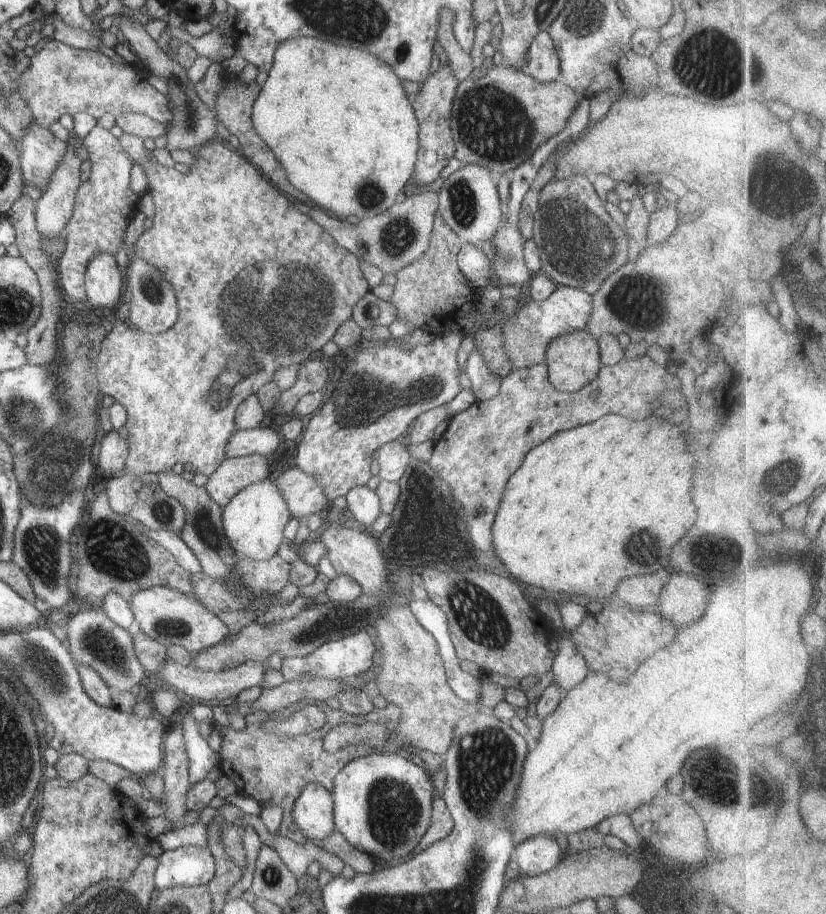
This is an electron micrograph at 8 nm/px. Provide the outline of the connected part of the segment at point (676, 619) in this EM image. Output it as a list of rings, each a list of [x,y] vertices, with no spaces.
[[[670,570],[670,576],[664,582],[656,607],[658,613],[672,624],[676,624],[676,627],[684,626],[698,620],[704,614],[704,606],[706,606],[706,590],[696,580],[696,576]]]

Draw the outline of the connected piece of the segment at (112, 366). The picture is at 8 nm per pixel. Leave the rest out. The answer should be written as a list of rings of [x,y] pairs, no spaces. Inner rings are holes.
[[[124,133],[119,138],[122,148],[133,160],[133,165],[138,162],[146,171],[146,192],[152,195],[155,204],[155,216],[153,226],[145,230],[133,244],[135,256],[145,260],[156,268],[164,268],[164,278],[172,282],[172,288],[178,300],[178,320],[163,333],[147,333],[130,327],[128,323],[117,322],[114,328],[104,337],[101,351],[97,358],[96,376],[99,382],[99,390],[108,396],[112,396],[115,402],[119,402],[126,409],[128,420],[125,426],[129,430],[128,454],[126,457],[124,474],[145,475],[158,474],[160,471],[172,469],[176,462],[184,466],[190,465],[190,471],[194,474],[202,473],[209,477],[224,462],[225,446],[230,435],[236,431],[235,414],[241,402],[250,395],[255,395],[258,389],[265,384],[275,380],[275,373],[282,367],[300,365],[308,358],[321,356],[322,346],[331,340],[338,327],[347,320],[353,318],[353,308],[368,291],[371,291],[369,282],[364,278],[360,266],[360,259],[349,250],[342,248],[328,234],[322,226],[316,224],[310,215],[306,214],[302,206],[284,194],[276,185],[272,184],[244,155],[234,152],[228,142],[220,138],[214,138],[210,142],[199,146],[195,154],[195,163],[189,168],[187,174],[182,174],[176,169],[164,167],[161,164],[150,165],[145,156],[147,150],[144,148],[143,140],[134,135]],[[228,328],[238,330],[242,336],[248,334],[248,338],[242,338],[242,346],[236,344],[234,336],[230,338]]]

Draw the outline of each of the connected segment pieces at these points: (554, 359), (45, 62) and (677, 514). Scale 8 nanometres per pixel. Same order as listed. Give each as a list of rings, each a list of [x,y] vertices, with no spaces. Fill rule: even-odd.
[[[584,329],[553,338],[547,346],[543,362],[549,370],[549,381],[560,392],[576,392],[584,388],[598,376],[603,366],[597,339]]]
[[[48,39],[45,44],[30,57],[30,66],[19,78],[19,91],[34,115],[35,122],[41,127],[52,126],[62,114],[76,114],[87,112],[99,119],[104,114],[115,117],[124,113],[140,113],[152,118],[160,124],[168,124],[171,119],[171,104],[167,95],[156,91],[147,81],[148,74],[135,64],[124,64],[112,61],[107,55],[99,51],[77,49],[56,39]]]
[[[605,414],[602,418],[590,424],[560,431],[553,434],[542,444],[536,445],[526,453],[524,462],[520,468],[509,478],[500,501],[491,533],[493,536],[492,553],[504,564],[504,573],[510,578],[516,578],[524,584],[544,588],[546,591],[559,592],[563,596],[578,594],[588,596],[592,600],[604,601],[613,599],[616,585],[622,580],[633,576],[659,574],[663,570],[671,568],[671,548],[678,542],[694,524],[696,506],[690,500],[690,488],[692,488],[692,476],[694,476],[694,456],[686,450],[686,442],[678,428],[671,422],[650,415],[643,421],[631,421],[622,415]]]

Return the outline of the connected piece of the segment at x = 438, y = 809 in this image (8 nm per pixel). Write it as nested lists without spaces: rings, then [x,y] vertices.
[[[436,795],[433,798],[433,809],[429,829],[421,838],[417,848],[412,852],[412,854],[410,854],[410,856],[408,856],[408,858],[412,858],[414,854],[417,855],[420,851],[428,848],[432,843],[442,840],[452,832],[453,828],[453,818],[444,802],[444,799]]]

